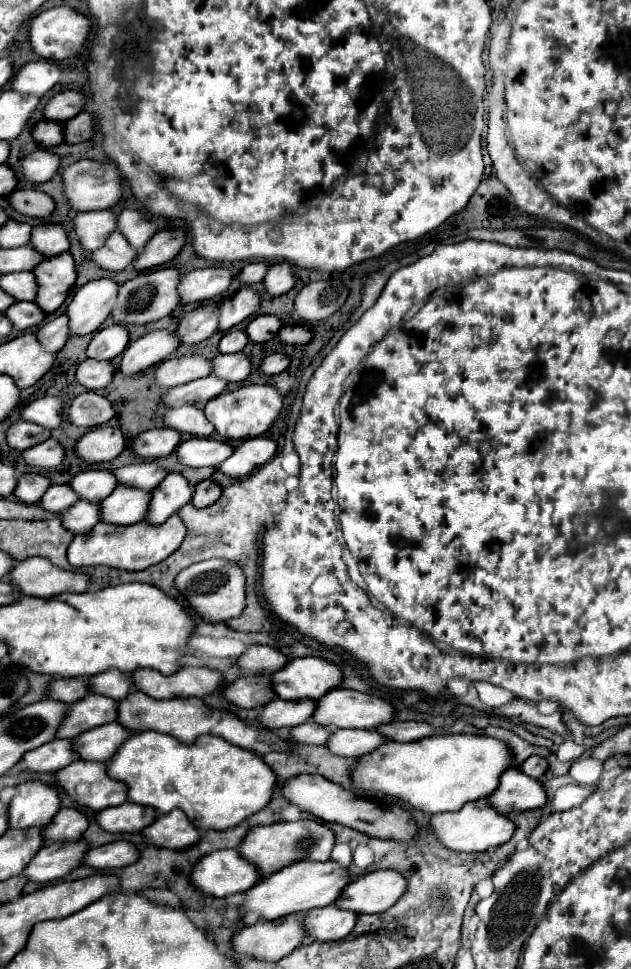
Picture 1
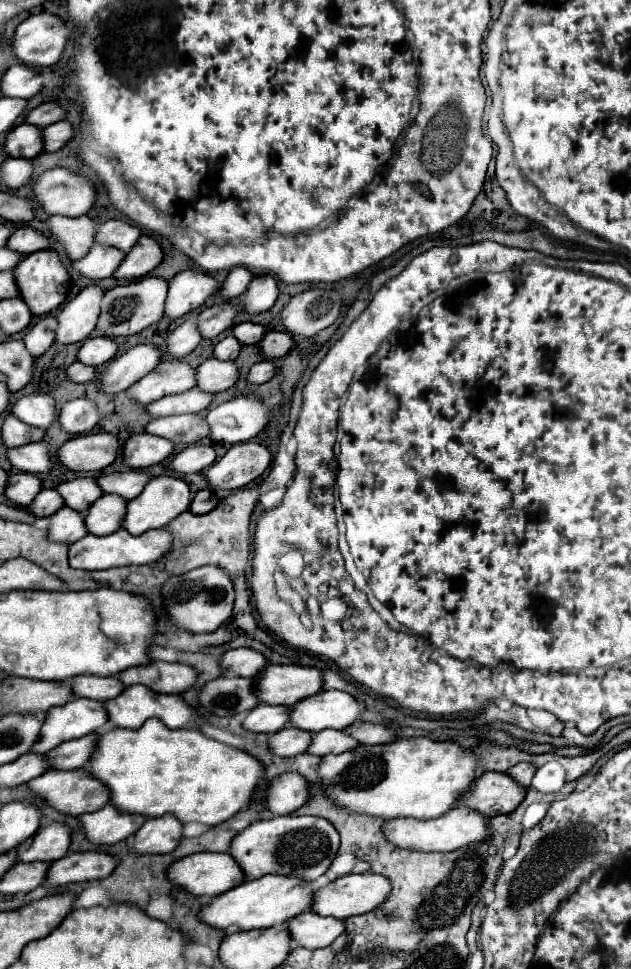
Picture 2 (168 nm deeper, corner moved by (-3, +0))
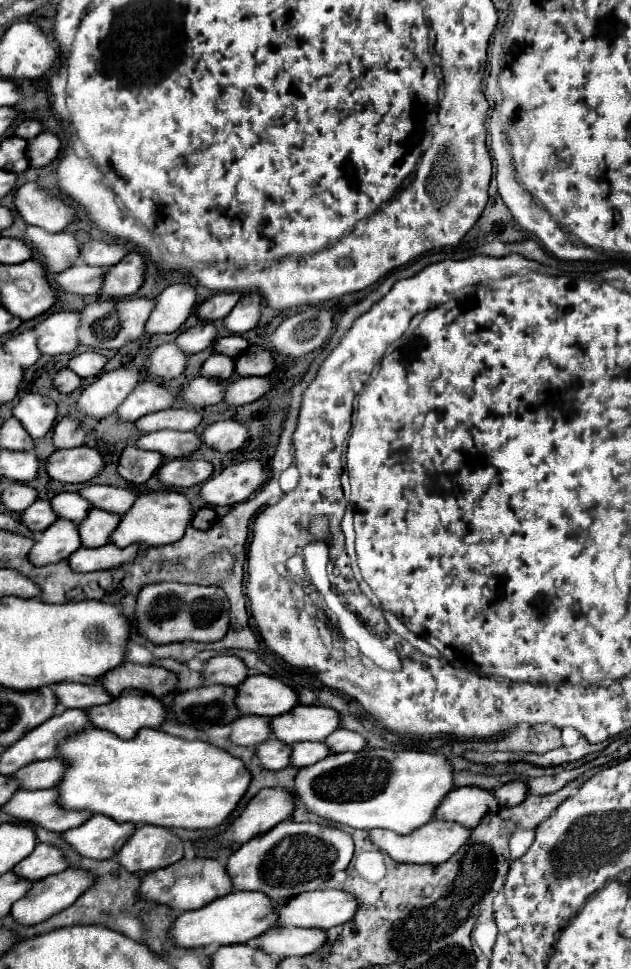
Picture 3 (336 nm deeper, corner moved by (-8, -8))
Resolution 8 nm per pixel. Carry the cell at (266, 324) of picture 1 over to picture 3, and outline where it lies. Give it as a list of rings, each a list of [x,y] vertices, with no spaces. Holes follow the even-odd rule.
[[[236,334],[216,340],[216,352],[222,352],[232,358],[240,356],[240,352],[244,352],[244,348],[248,348],[248,346],[250,346],[250,342],[244,336],[236,336]]]

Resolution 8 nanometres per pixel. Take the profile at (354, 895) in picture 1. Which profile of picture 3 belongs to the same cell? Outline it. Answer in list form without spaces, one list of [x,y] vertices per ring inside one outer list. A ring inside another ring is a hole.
[[[322,888],[314,892],[302,892],[290,898],[278,908],[280,926],[302,926],[302,928],[322,928],[340,926],[356,914],[356,896],[344,890]]]

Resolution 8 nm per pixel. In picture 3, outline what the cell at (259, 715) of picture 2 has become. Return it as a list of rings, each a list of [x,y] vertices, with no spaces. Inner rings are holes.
[[[242,716],[232,722],[232,734],[230,740],[238,746],[258,746],[272,736],[272,724],[268,724],[268,718],[264,716]]]

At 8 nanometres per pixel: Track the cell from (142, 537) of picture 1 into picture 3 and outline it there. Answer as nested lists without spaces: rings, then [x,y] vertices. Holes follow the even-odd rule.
[[[106,544],[100,548],[80,548],[76,554],[68,558],[68,564],[74,572],[96,572],[96,570],[112,570],[120,564],[128,564],[136,560],[142,552],[140,544],[130,544],[128,548],[118,548],[116,544]]]

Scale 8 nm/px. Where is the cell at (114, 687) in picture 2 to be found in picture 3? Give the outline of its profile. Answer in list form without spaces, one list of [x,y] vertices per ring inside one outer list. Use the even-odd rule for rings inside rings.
[[[60,682],[60,684],[54,684],[52,690],[56,692],[58,702],[66,708],[84,708],[84,710],[88,710],[92,706],[108,704],[108,702],[114,700],[114,696],[110,696],[102,684]]]

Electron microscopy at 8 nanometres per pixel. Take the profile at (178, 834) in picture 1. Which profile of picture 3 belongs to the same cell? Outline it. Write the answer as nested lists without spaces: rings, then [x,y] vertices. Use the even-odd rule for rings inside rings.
[[[142,826],[116,854],[128,872],[152,872],[176,864],[184,856],[184,844],[174,830],[164,826]]]

